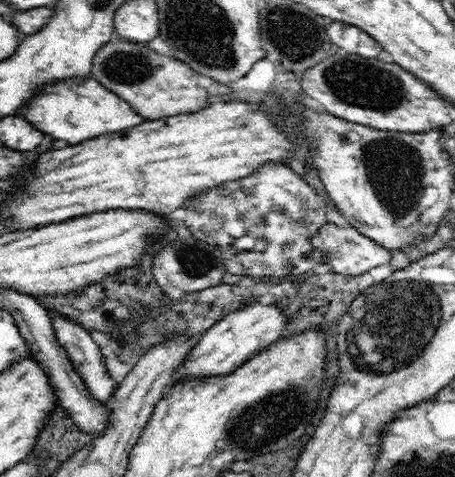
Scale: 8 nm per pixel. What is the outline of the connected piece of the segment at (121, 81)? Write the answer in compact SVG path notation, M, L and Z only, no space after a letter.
M107 42L93 58L92 76L147 119L195 113L195 109L207 107L207 91L199 87L197 73L187 63L153 51L147 43Z

